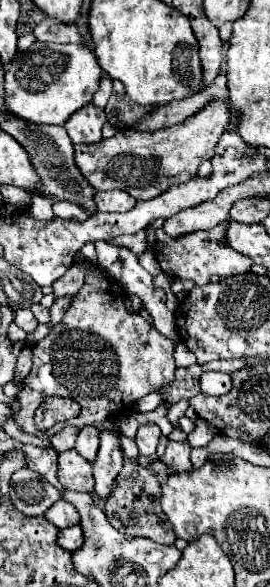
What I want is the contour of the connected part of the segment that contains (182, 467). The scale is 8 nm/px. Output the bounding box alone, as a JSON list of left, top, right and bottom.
[161,440,193,474]

